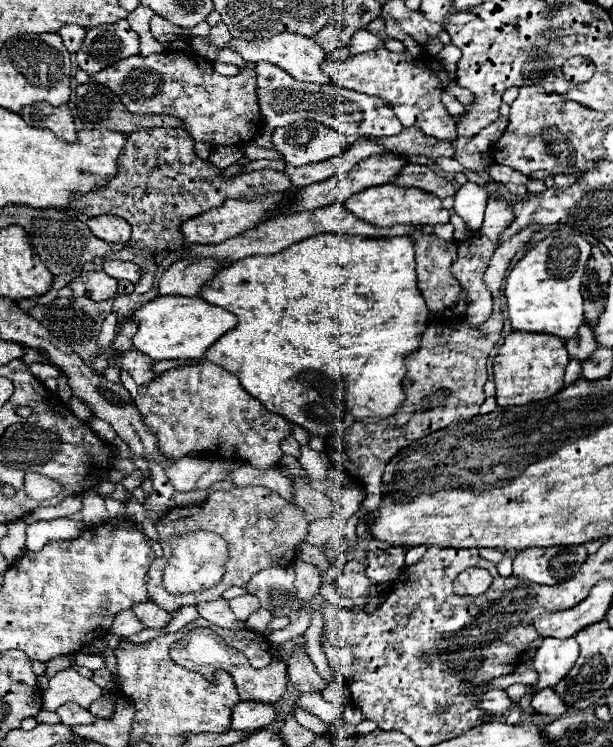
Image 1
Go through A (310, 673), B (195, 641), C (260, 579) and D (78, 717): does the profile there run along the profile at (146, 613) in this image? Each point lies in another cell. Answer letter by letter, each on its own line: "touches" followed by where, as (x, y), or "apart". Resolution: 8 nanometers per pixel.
A: apart
B: apart
C: apart
D: apart

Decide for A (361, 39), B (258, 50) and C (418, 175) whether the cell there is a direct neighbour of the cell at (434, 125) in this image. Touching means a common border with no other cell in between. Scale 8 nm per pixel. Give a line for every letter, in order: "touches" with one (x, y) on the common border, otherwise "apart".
A: touches (366, 51)
B: touches (323, 70)
C: apart

